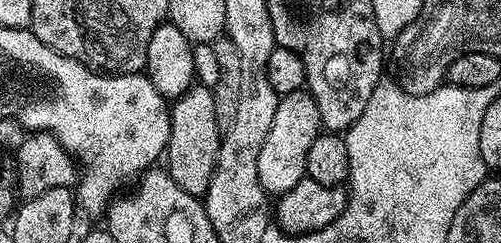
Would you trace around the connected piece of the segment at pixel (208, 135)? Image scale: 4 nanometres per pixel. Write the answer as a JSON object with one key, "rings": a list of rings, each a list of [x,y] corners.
{"rings":[[[194,83],[183,96],[176,98],[172,102],[169,110],[169,145],[165,149],[163,157],[167,164],[167,172],[187,195],[201,199],[204,198],[206,191],[211,187],[213,172],[217,166],[217,152],[221,150],[221,139],[223,131],[220,122],[215,115],[215,101],[213,91],[200,83]]]}

